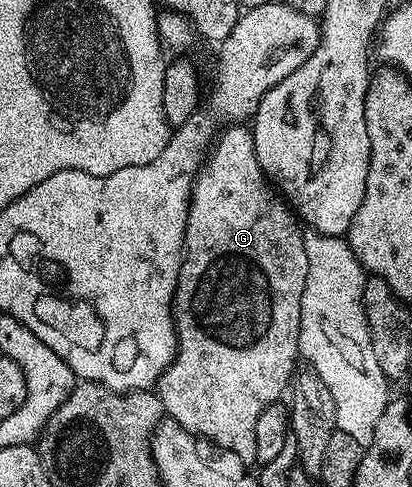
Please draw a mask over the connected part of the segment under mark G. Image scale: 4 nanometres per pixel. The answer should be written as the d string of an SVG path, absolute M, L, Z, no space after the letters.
M241 123L230 124L216 138L215 144L210 148L201 166L197 180L193 182L193 200L189 202L189 214L185 224L185 255L181 262L177 289L173 293L172 310L173 323L177 327L177 352L173 354L173 362L165 366L163 375L155 386L155 392L161 398L161 407L167 414L168 420L179 423L190 435L198 439L206 437L207 440L214 441L219 448L230 449L236 460L246 463L256 462L257 459L255 423L259 419L259 415L263 415L263 407L282 400L283 394L290 388L295 376L293 364L299 361L297 344L301 334L301 300L309 270L307 259L311 255L307 245L305 249L305 237L301 234L300 228L302 229L302 226L299 224L294 210L282 200L278 190L270 184L261 169L259 159L255 155L252 128Z

